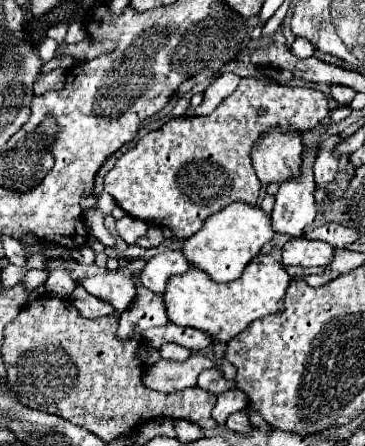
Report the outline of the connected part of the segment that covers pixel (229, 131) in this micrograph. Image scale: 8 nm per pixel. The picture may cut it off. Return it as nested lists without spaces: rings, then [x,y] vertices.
[[[260,77],[242,79],[240,87],[226,97],[214,113],[206,117],[172,117],[160,129],[146,133],[138,143],[116,159],[114,167],[104,177],[104,191],[114,197],[114,201],[136,219],[150,219],[174,229],[178,239],[194,235],[212,213],[220,211],[232,201],[258,201],[260,181],[252,169],[250,147],[260,133],[268,127],[298,127],[298,131],[308,131],[316,127],[328,115],[328,99],[322,91],[310,87],[290,87],[280,83],[266,83]]]

